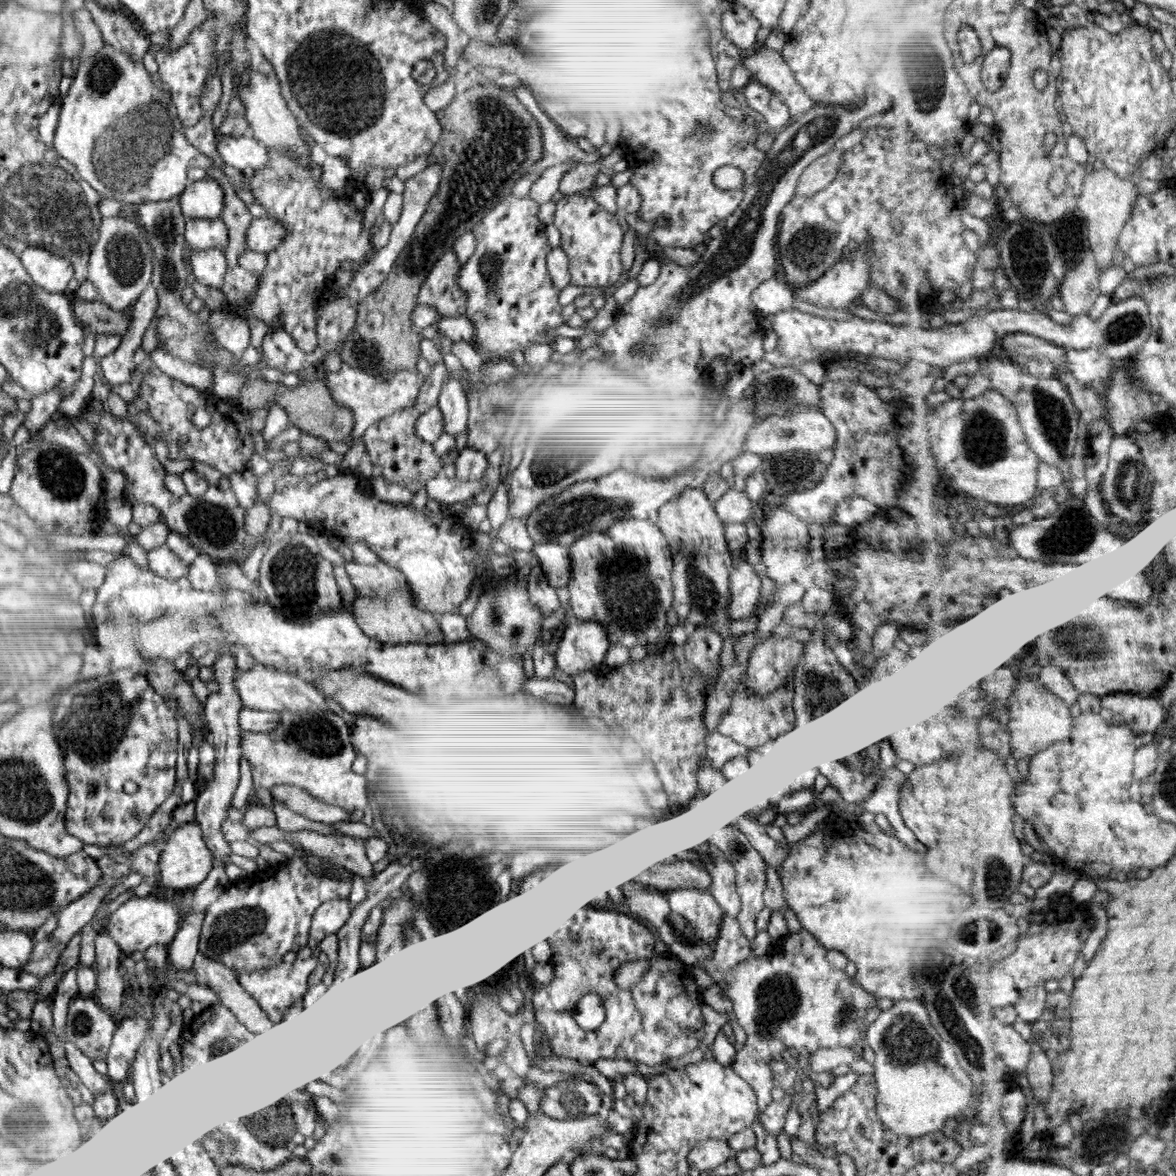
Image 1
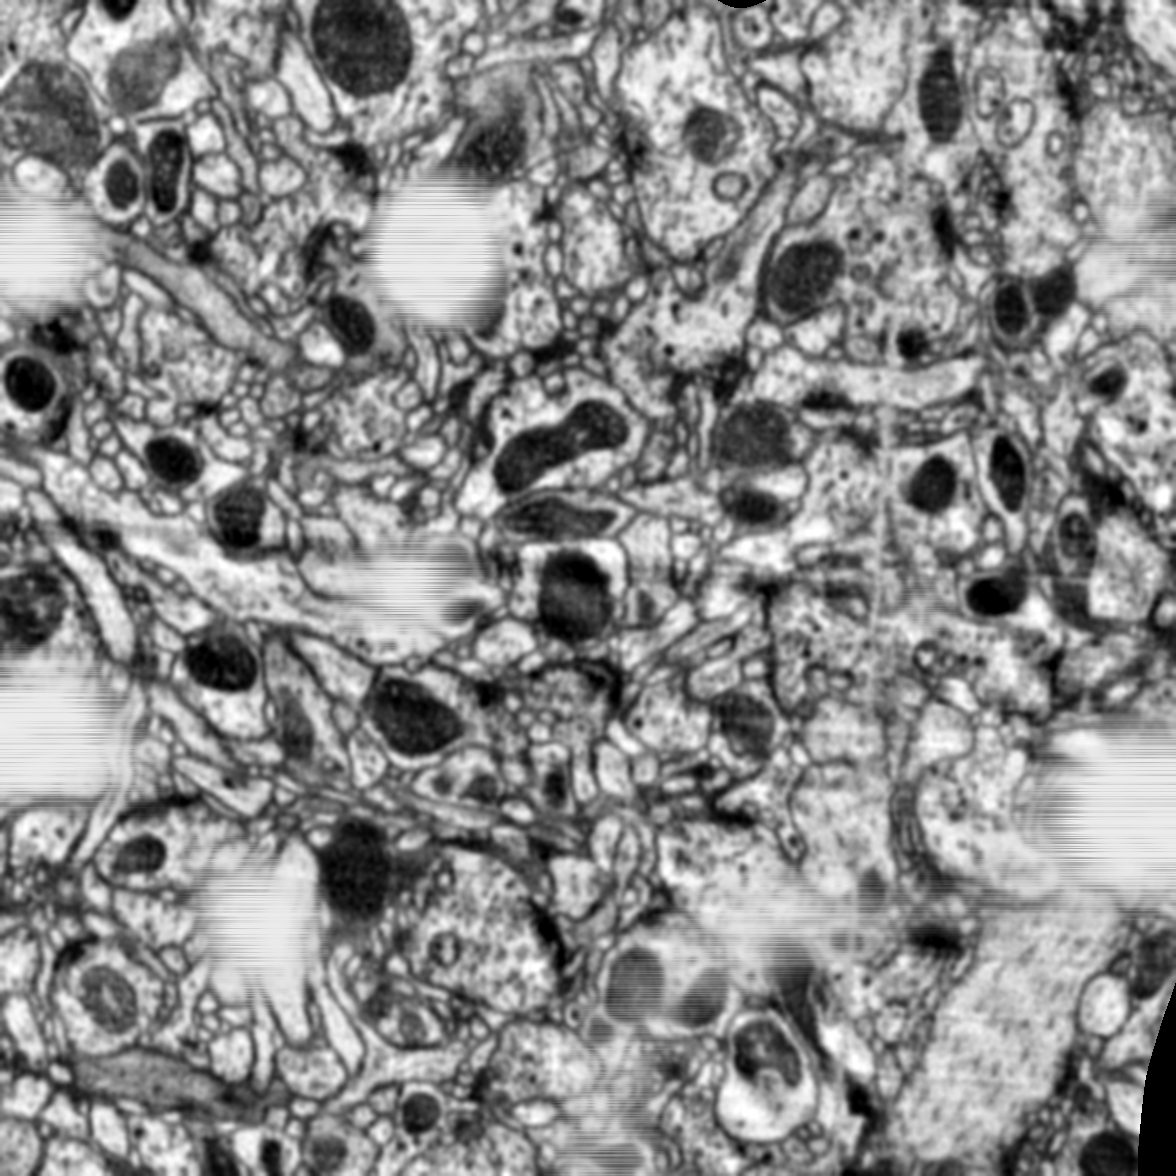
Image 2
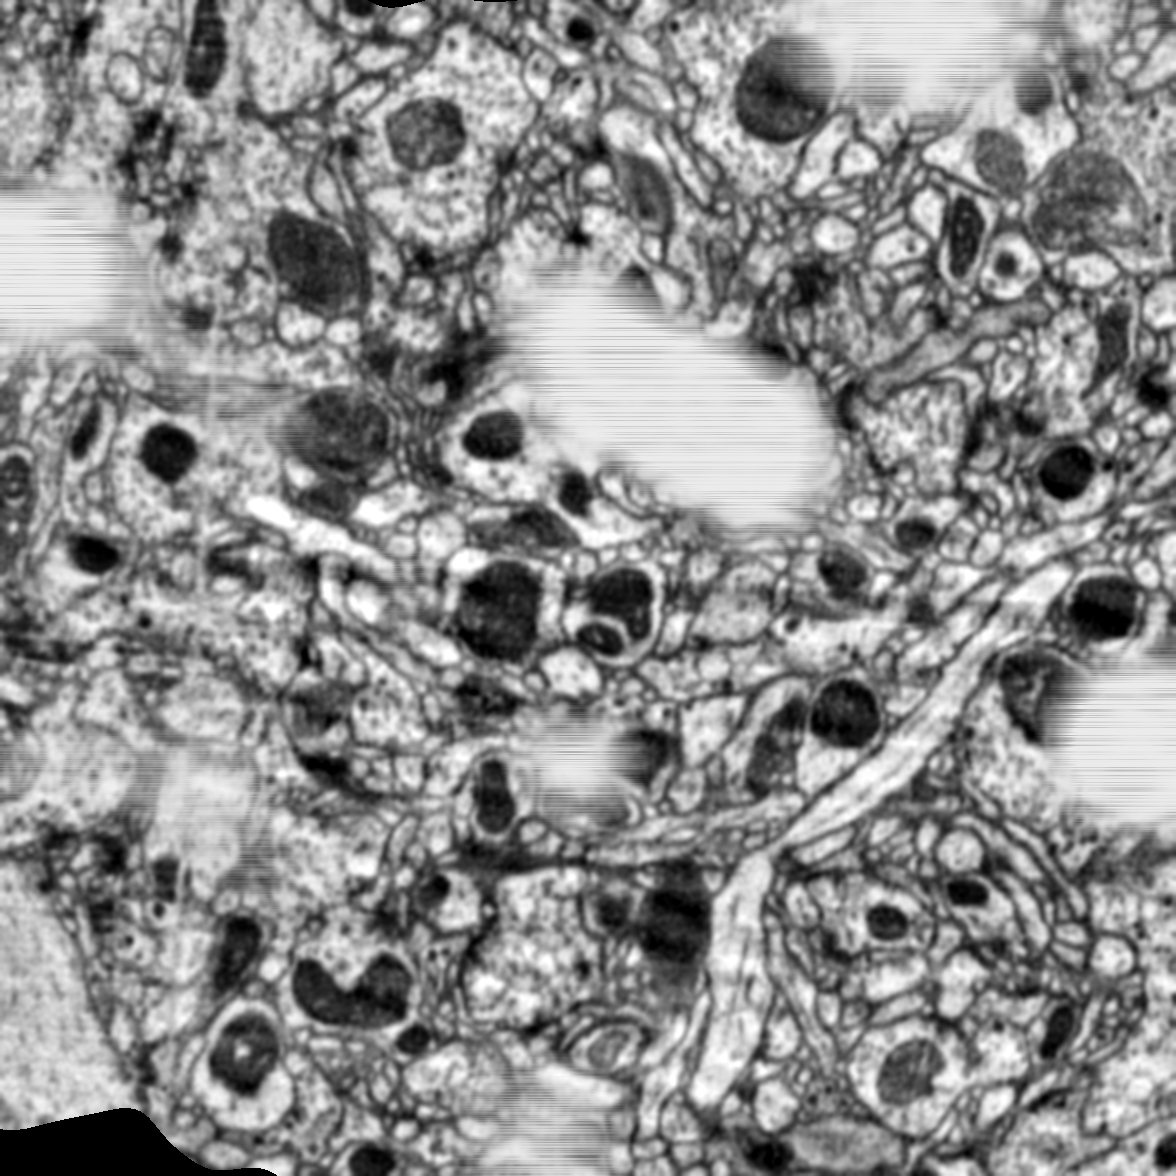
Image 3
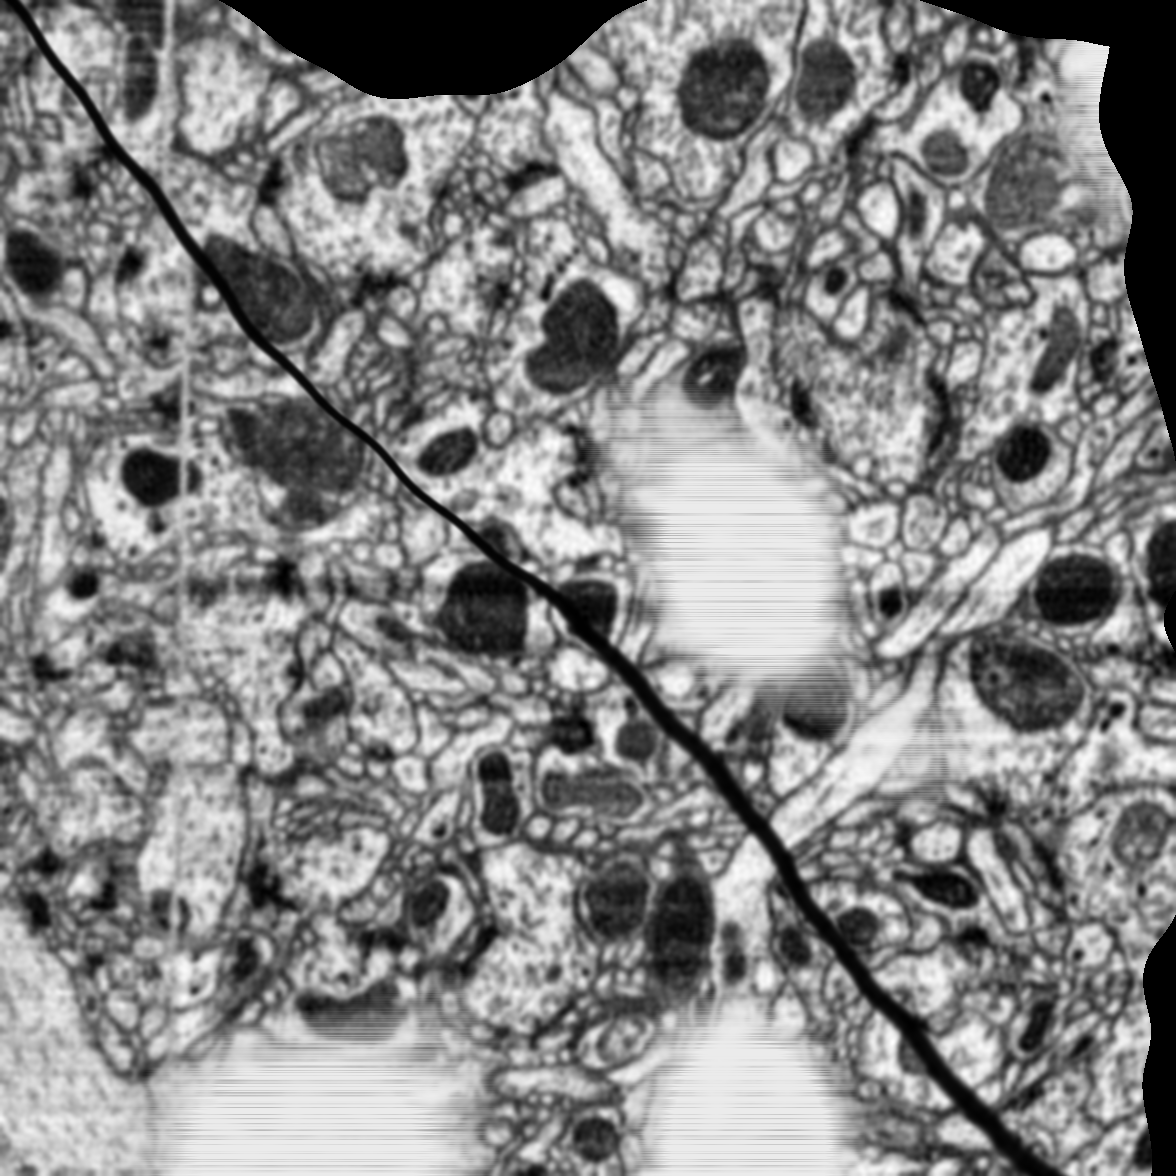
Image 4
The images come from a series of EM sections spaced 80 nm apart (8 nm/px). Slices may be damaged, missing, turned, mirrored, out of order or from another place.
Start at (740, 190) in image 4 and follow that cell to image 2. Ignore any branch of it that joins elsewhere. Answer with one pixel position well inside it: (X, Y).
(311, 98)

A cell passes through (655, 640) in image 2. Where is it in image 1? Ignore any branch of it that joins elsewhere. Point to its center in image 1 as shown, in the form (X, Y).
(745, 586)

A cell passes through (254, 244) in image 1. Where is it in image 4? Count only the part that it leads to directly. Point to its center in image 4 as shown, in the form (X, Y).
(772, 233)

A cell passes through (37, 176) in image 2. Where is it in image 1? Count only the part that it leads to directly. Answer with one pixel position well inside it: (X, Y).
(52, 273)

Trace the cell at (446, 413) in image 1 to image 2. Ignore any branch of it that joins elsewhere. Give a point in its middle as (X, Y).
(428, 366)

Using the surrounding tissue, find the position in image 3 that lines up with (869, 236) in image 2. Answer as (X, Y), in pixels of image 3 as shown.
(255, 212)

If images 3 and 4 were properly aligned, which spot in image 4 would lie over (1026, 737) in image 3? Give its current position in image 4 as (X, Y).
(1001, 724)

